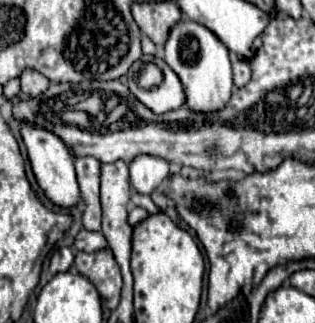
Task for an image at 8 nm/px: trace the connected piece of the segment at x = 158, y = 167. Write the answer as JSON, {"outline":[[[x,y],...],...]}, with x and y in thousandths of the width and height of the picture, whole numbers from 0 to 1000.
{"outline":[[[438,483],[413,508],[413,570],[444,601],[483,601],[540,539],[540,508],[495,483]]]}

